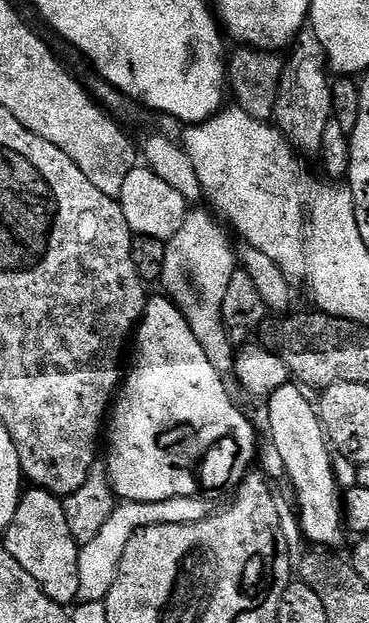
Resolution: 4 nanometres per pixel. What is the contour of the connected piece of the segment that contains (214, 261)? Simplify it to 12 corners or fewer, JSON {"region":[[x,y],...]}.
{"region":[[189,211],[168,240],[160,280],[215,367],[256,422],[221,318],[239,269],[211,214]]}

